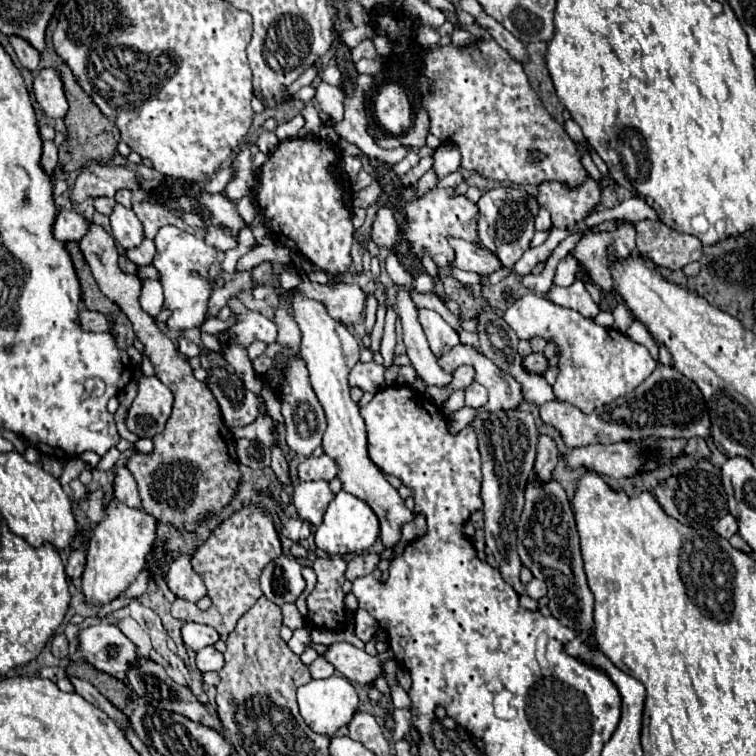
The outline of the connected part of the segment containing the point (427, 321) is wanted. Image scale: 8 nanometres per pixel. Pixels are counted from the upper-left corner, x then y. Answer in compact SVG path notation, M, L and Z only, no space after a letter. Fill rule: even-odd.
M418 308L418 318L420 318L420 324L424 328L424 334L430 342L430 348L432 348L434 356L446 354L452 346L456 346L460 342L456 330L452 326L448 326L438 312Z

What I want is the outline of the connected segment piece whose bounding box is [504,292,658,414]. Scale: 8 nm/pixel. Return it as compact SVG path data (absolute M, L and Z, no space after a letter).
M534 292L518 298L504 312L504 320L518 338L530 340L532 336L542 336L556 342L560 352L560 374L554 384L554 394L558 400L570 402L586 414L590 414L598 406L604 406L606 402L616 400L618 396L632 392L652 374L658 364L650 356L648 348L632 342L626 334L614 328L602 328L594 324L594 320L584 318L580 312L562 308Z

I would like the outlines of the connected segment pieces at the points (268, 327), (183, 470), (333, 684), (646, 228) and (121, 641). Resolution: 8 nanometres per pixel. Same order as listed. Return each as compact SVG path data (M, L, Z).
M230 298L226 304L236 318L236 324L224 332L228 344L242 344L248 348L254 340L264 344L272 344L276 340L276 324L272 320L248 310L238 298Z
M88 222L88 234L84 234L84 238L78 242L84 260L88 262L100 290L112 298L112 302L116 302L120 306L120 310L128 316L128 320L134 326L136 338L144 344L144 354L148 356L148 360L154 364L154 372L156 378L160 378L174 394L174 404L172 404L172 414L164 426L164 430L160 434L156 434L154 440L154 450L152 454L142 454L142 452L134 452L128 462L126 468L132 472L136 484L138 484L138 492L142 498L142 506L148 514L152 514L156 518L156 522L164 522L170 524L178 530L186 530L186 532L194 532L198 528L198 524L212 514L218 514L224 506L228 506L234 498L234 492L242 480L242 472L240 472L240 464L236 458L236 440L232 436L232 432L228 430L228 426L224 426L222 414L220 414L220 406L214 400L212 392L206 388L204 382L196 380L192 374L192 368L188 364L188 360L176 350L176 346L162 334L162 330L156 326L154 318L150 318L142 308L140 308L140 288L142 288L142 280L134 274L124 274L118 268L118 250L116 250L116 242L114 238L104 232L102 226Z
M330 676L326 680L310 680L308 684L300 686L298 688L298 706L300 706L302 718L314 732L334 736L338 732L338 728L350 724L350 720L358 708L358 694L344 676Z
M640 220L636 228L636 248L656 266L680 270L688 262L700 260L702 242L696 236L680 234L662 222Z
M110 622L82 628L78 632L78 648L88 664L114 678L122 678L138 658L136 646Z

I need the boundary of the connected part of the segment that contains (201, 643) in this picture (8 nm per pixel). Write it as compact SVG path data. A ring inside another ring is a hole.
M184 622L182 624L182 638L184 638L184 644L186 648L198 652L206 646L212 646L220 636L218 632L208 626L208 624L198 624L198 622Z

